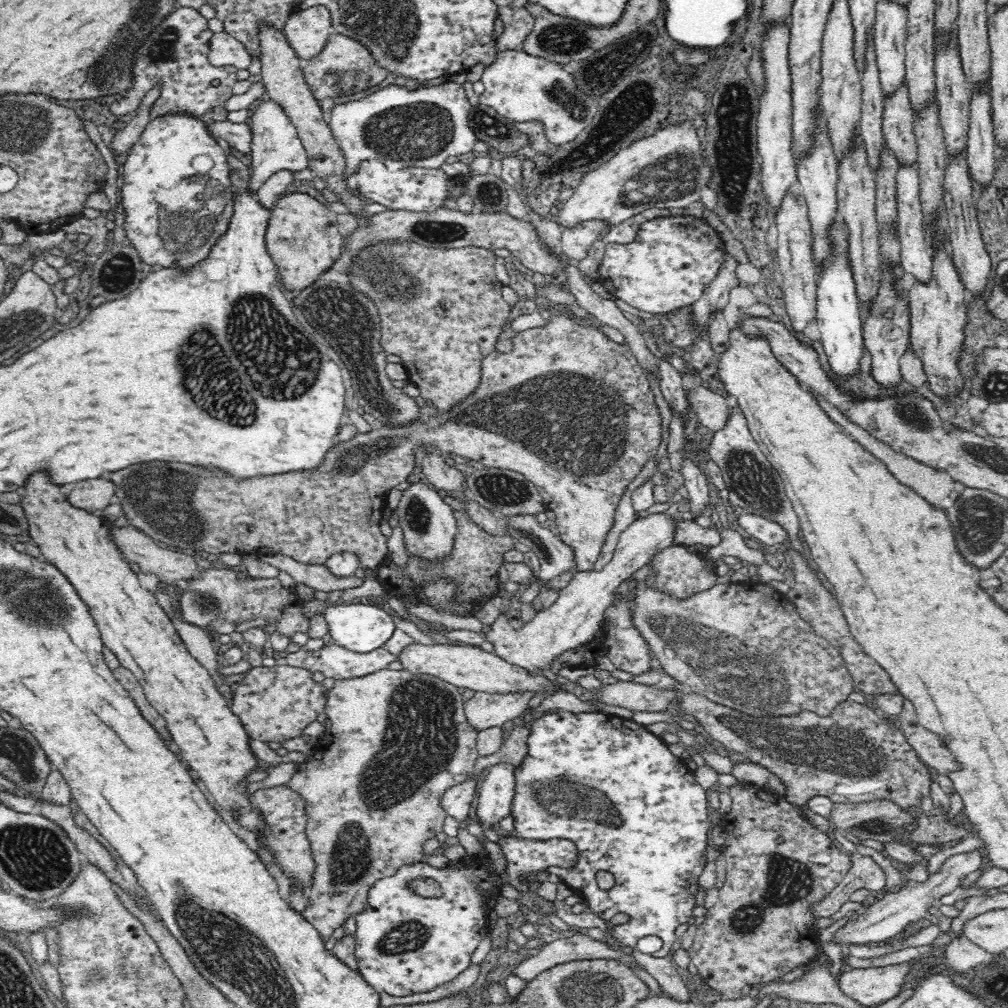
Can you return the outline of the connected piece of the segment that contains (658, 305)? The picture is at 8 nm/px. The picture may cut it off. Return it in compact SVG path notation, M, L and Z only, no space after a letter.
M662 215L654 220L648 220L638 228L634 242L631 244L612 242L605 245L605 250L605 257L598 270L598 281L626 309L640 309L650 316L690 307L699 301L707 286L720 276L731 261L718 232L703 217L696 218L696 216Z

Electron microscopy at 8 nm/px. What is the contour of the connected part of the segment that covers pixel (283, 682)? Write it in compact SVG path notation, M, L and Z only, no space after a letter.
M283 662L268 667L260 664L252 667L246 678L236 685L231 710L240 720L247 736L264 743L283 741L302 735L306 726L318 720L318 715L326 710L328 688L323 682L314 680L314 672L300 666L290 666Z

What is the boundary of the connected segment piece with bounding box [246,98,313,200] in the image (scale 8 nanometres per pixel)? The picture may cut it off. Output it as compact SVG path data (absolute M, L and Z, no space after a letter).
M264 98L261 102L258 102L249 116L249 125L251 142L248 154L252 156L252 176L246 192L255 200L257 200L258 192L260 192L263 184L277 172L287 170L294 173L300 172L300 170L313 170L304 145L297 135L296 128L274 101Z

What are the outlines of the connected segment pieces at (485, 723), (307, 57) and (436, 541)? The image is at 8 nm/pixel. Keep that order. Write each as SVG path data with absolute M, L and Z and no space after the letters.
M479 691L470 700L464 700L465 718L477 733L483 733L521 716L530 698L528 693L488 694Z
M307 3L286 21L282 33L302 63L311 61L322 52L332 33L330 11Z
M422 480L412 482L402 491L401 499L394 512L399 518L398 524L403 532L402 538L405 538L409 550L422 559L428 558L432 562L438 562L452 548L453 538L458 528L457 518L446 498L440 496L440 492L432 484L426 484Z

